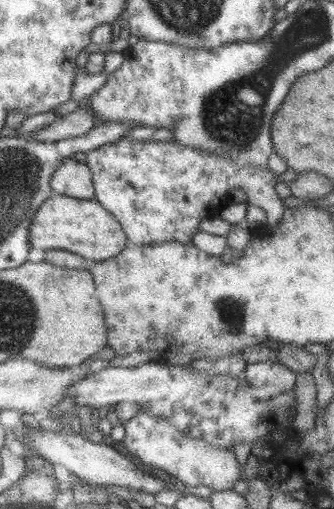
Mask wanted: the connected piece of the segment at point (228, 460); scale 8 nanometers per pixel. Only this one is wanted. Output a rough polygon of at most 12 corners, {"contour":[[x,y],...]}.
{"contour":[[141,410],[124,446],[186,488],[232,490],[242,467],[216,448]]}

